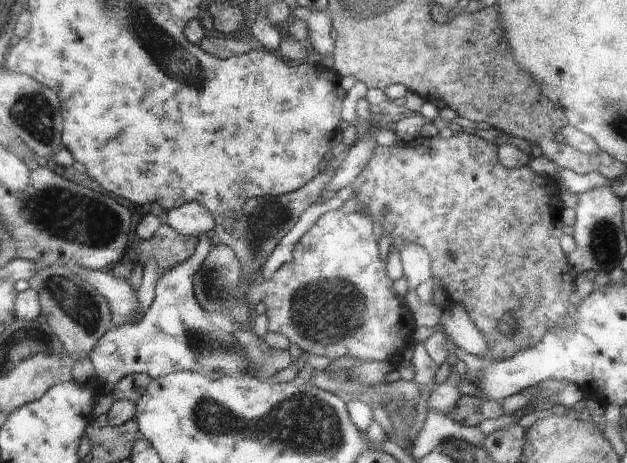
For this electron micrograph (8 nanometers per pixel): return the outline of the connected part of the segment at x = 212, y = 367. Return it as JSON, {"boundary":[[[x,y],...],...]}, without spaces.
{"boundary":[[[200,234],[199,250],[189,259],[178,264],[177,268],[171,268],[171,272],[164,272],[157,286],[157,298],[141,322],[135,322],[127,325],[117,326],[110,330],[101,342],[97,344],[91,354],[92,362],[96,367],[97,375],[101,381],[105,382],[105,391],[113,393],[121,380],[127,376],[145,374],[159,380],[161,376],[169,376],[173,372],[187,371],[197,372],[203,376],[211,376],[215,373],[217,376],[244,377],[250,376],[255,372],[255,366],[251,360],[247,360],[247,354],[243,348],[239,348],[238,341],[233,334],[223,330],[213,323],[211,313],[199,302],[197,290],[197,273],[203,268],[205,260],[211,254],[214,248],[211,238],[205,234]]]}

